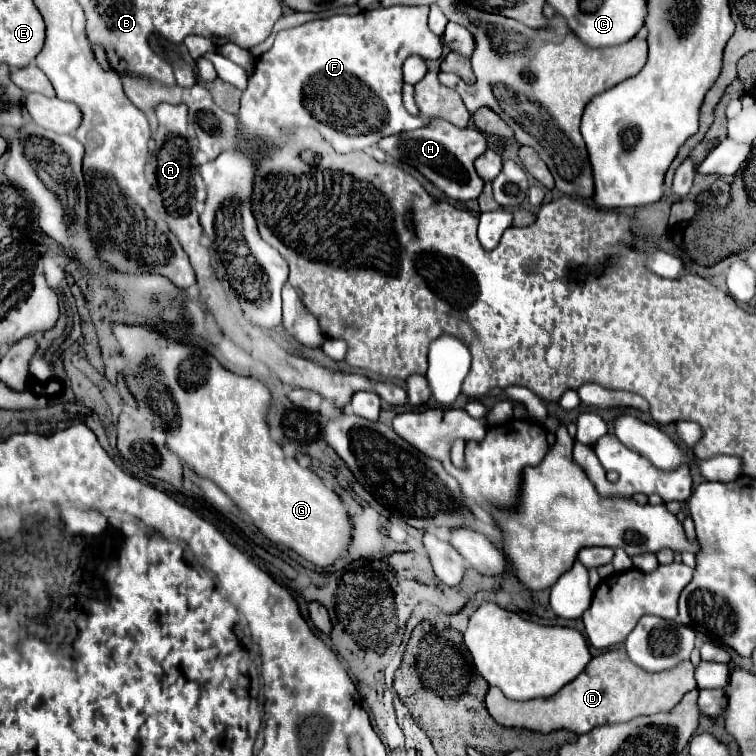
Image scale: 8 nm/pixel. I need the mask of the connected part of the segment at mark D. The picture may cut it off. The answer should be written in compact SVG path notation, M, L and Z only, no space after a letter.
M612 649L592 657L588 667L556 695L532 701L512 701L504 697L498 687L490 687L486 693L488 713L504 727L524 727L538 733L550 733L556 729L568 729L578 735L604 723L622 723L640 715L654 715L672 711L688 693L696 687L694 667L690 661L682 661L670 671L648 673L636 667L624 649Z

